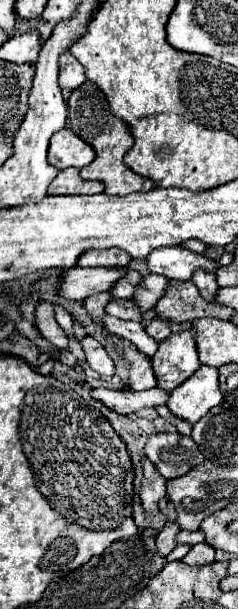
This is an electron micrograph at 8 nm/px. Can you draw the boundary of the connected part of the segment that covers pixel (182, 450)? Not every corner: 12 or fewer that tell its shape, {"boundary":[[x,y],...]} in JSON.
{"boundary":[[152,434],[146,456],[166,480],[206,458],[190,436]]}

